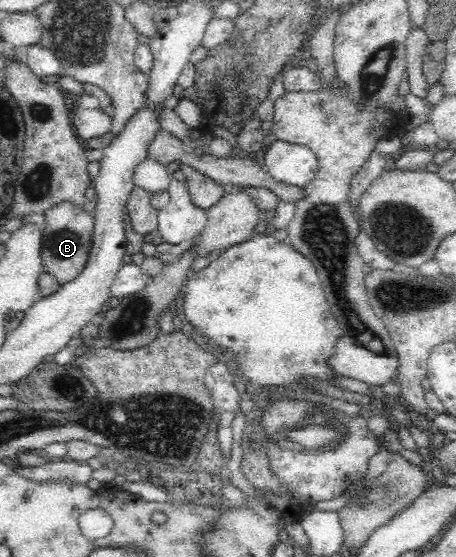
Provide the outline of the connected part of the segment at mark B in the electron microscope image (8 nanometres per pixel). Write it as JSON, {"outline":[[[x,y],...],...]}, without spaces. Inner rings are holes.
{"outline":[[[60,202],[55,206],[45,210],[43,218],[45,225],[42,227],[42,242],[41,242],[41,264],[42,270],[53,275],[60,282],[65,284],[72,281],[85,267],[88,261],[90,250],[93,246],[93,239],[96,230],[96,209],[88,212],[82,206],[84,203]]]}

